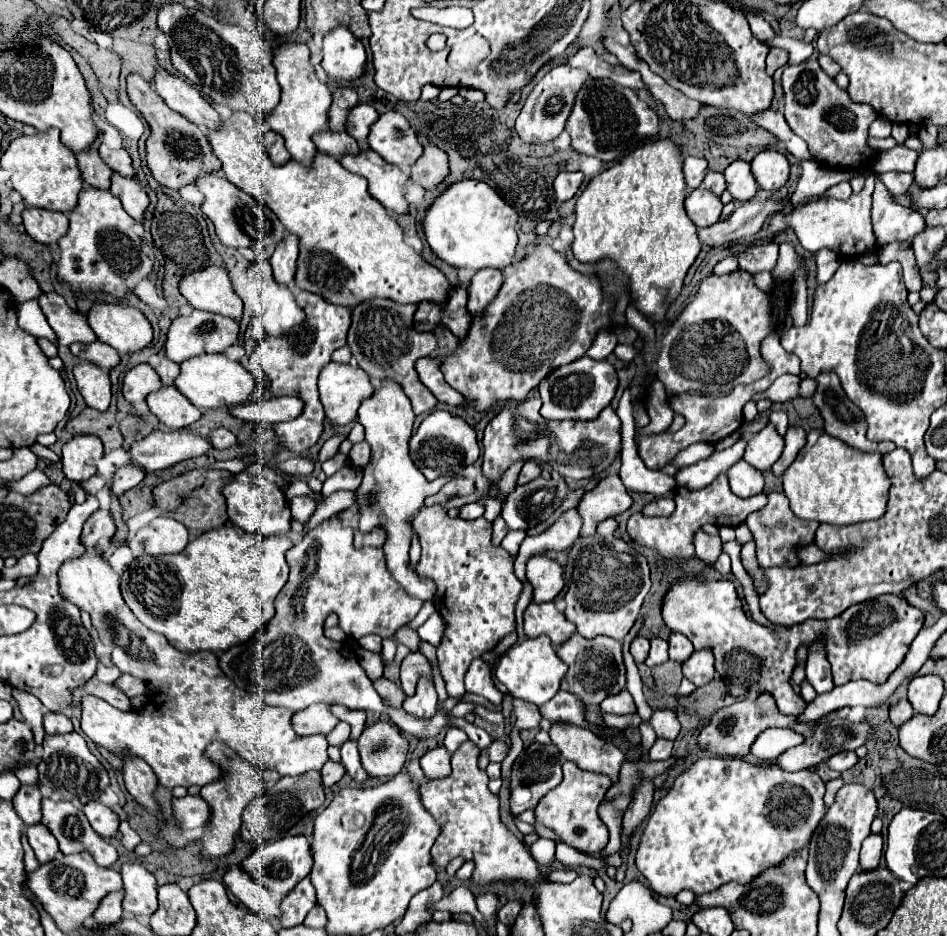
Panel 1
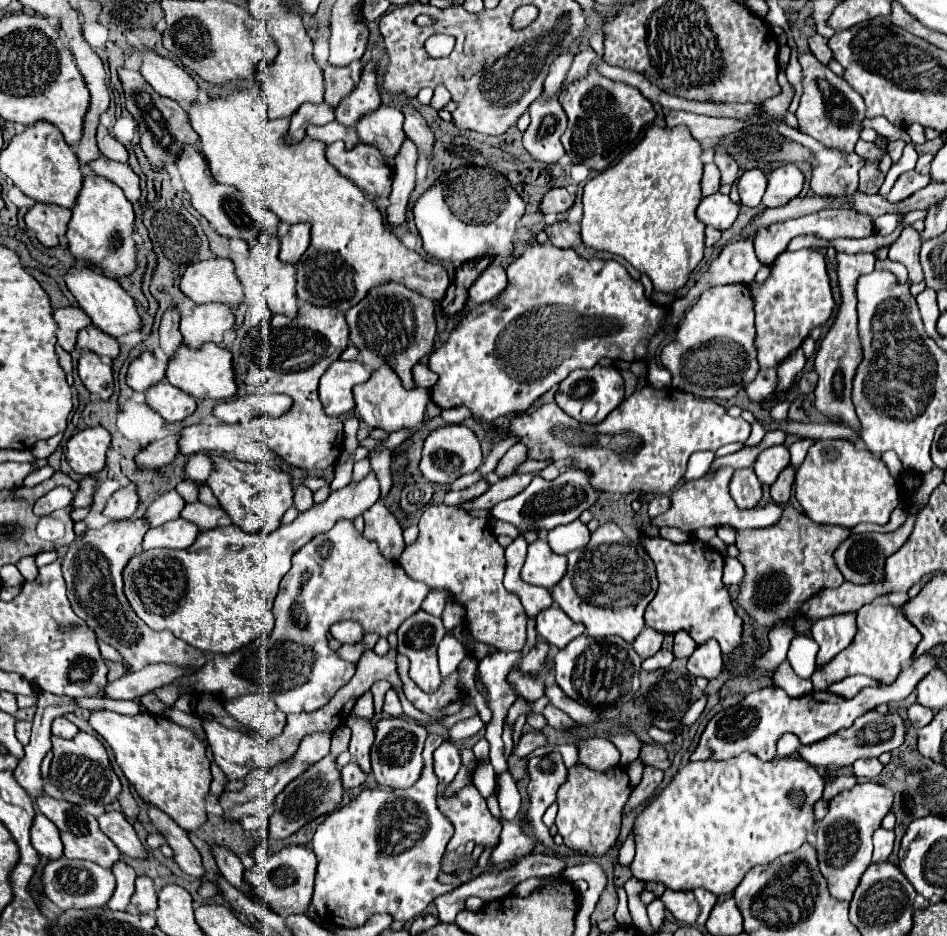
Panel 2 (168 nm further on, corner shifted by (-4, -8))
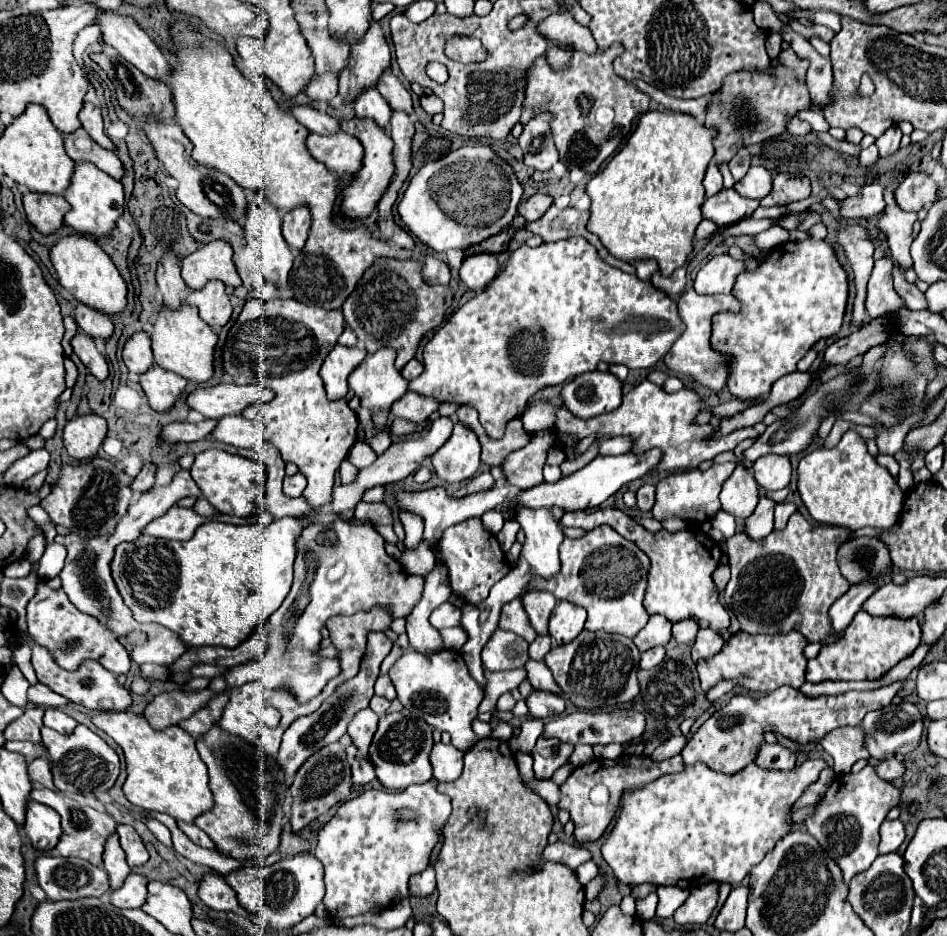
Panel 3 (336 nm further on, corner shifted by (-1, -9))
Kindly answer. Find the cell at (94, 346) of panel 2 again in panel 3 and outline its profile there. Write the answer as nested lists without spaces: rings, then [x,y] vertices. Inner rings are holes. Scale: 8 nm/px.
[[[77,305],[75,321],[77,321],[79,329],[93,339],[107,341],[113,335],[113,323],[109,321],[109,317],[87,305]]]

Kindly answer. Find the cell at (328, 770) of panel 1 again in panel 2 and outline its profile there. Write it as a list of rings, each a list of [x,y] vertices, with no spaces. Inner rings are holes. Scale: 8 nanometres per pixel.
[[[350,762],[350,764],[346,764],[342,768],[342,782],[344,782],[344,788],[346,790],[356,788],[356,786],[362,786],[366,780],[368,780],[368,774],[362,772],[356,762]]]

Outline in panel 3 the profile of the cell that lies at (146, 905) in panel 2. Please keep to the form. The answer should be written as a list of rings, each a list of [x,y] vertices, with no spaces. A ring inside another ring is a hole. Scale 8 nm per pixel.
[[[131,873],[123,887],[113,891],[111,893],[111,901],[115,907],[127,907],[127,909],[135,909],[135,907],[141,907],[145,905],[147,901],[147,879],[143,875],[137,875],[137,873]]]

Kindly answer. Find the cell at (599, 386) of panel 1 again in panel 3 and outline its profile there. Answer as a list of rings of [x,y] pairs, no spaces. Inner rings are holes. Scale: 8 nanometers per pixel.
[[[609,371],[581,373],[563,385],[561,401],[579,419],[611,413],[621,405],[621,381]]]

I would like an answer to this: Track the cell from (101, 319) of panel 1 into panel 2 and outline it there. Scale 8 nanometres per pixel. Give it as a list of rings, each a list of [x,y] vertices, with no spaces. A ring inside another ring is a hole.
[[[76,262],[64,276],[68,290],[72,292],[72,296],[78,300],[80,308],[92,318],[92,324],[96,324],[102,332],[108,332],[110,336],[118,338],[122,334],[128,334],[132,330],[140,328],[140,316],[136,312],[136,302],[134,298],[120,286],[120,282],[116,278],[104,276],[102,272],[94,270],[92,266],[88,268],[88,264]]]

